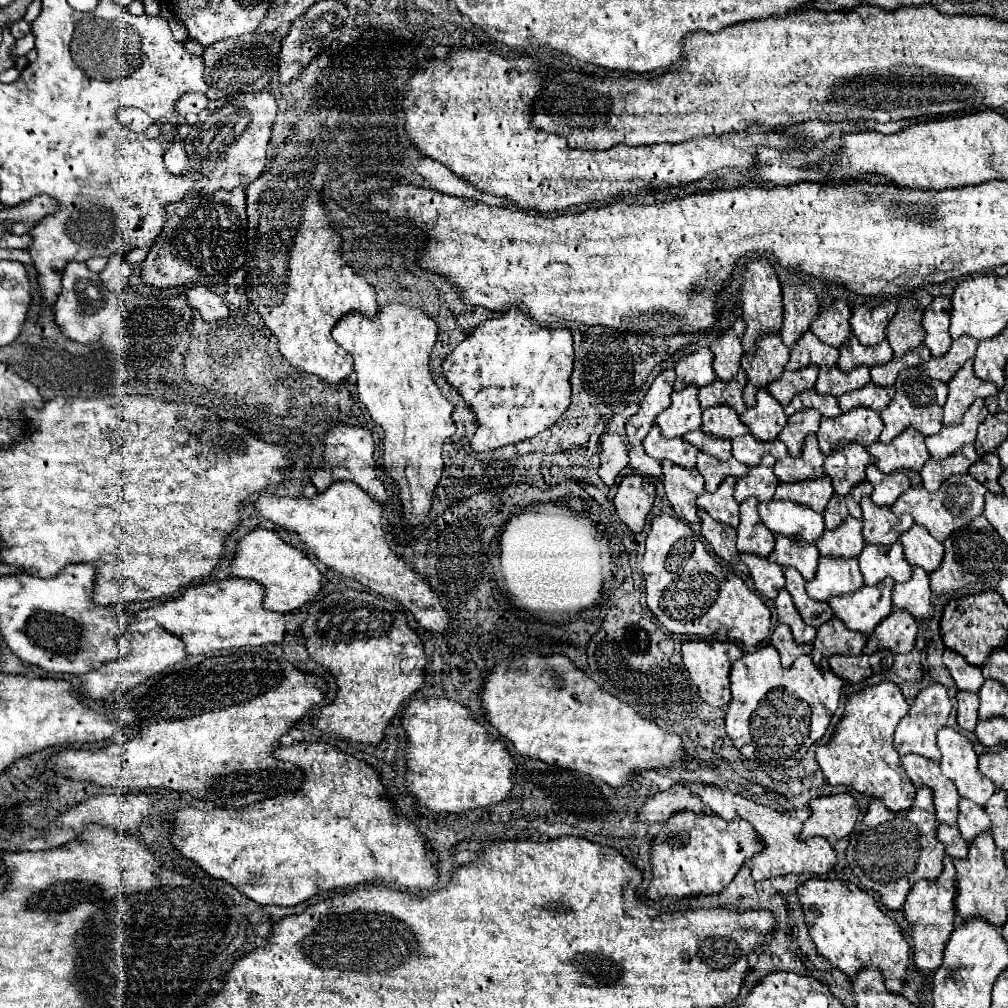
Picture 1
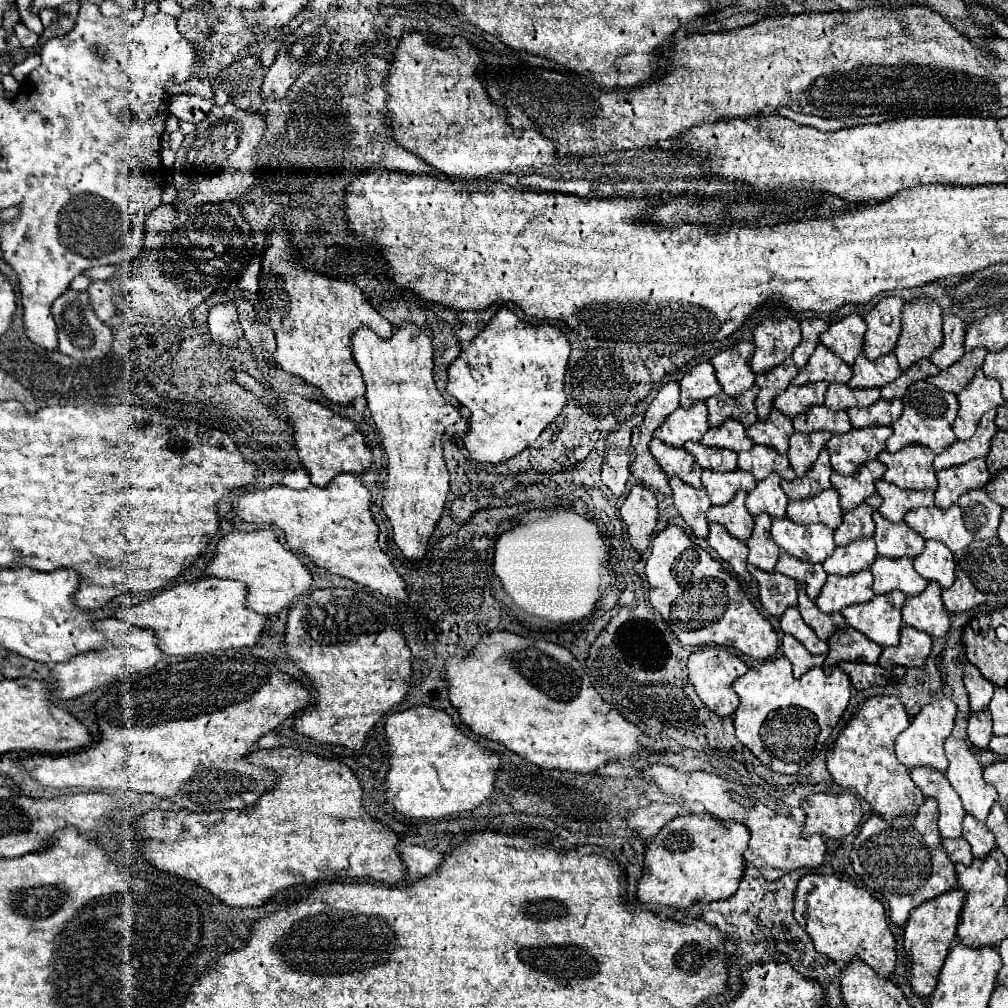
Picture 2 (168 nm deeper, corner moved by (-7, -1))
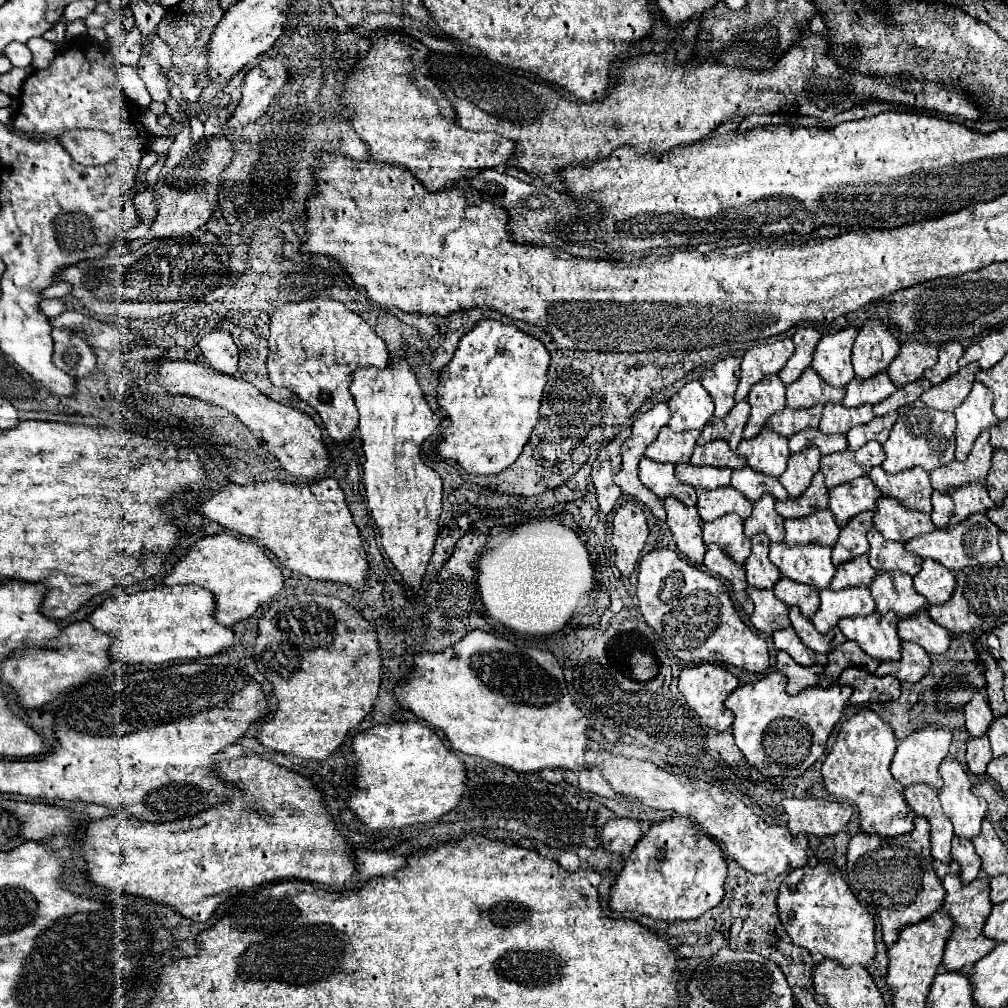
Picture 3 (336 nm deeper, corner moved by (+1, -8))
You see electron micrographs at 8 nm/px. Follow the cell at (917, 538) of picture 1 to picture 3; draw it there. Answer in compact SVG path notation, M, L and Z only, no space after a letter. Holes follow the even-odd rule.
M923 560L923 568L917 576L913 576L915 590L927 598L929 604L943 604L949 600L955 588L955 576L949 568L937 564L935 560Z

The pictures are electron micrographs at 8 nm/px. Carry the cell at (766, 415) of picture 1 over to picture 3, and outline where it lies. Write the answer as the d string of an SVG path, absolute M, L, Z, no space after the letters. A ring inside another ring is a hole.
M763 426L755 438L741 440L741 444L737 446L737 454L743 456L753 470L769 476L781 476L791 452L787 448L787 438Z

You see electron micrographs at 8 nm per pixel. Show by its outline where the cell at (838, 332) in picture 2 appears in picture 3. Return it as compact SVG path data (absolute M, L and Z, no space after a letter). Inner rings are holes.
M843 328L835 334L823 336L815 348L811 366L833 386L845 386L855 378L851 366L851 348L857 332L857 328Z

